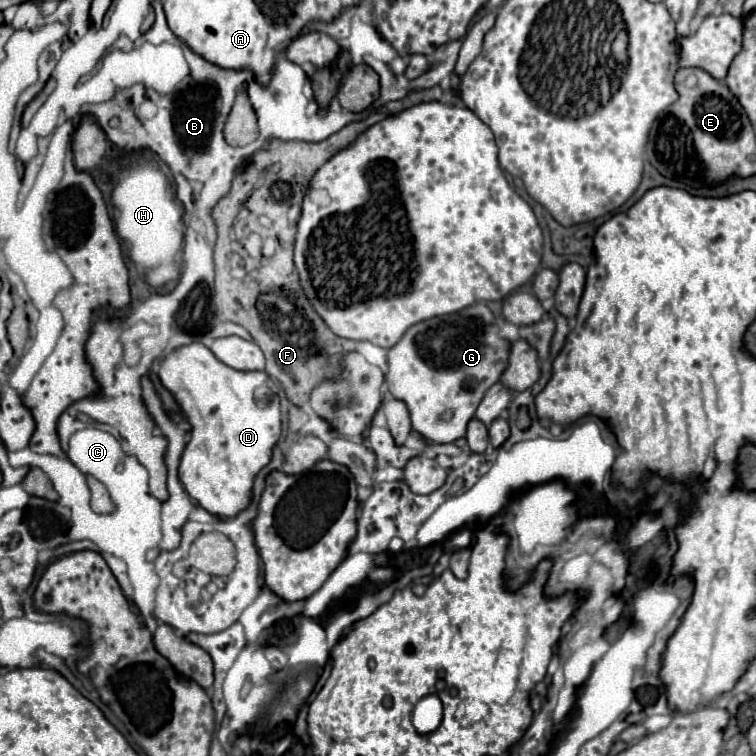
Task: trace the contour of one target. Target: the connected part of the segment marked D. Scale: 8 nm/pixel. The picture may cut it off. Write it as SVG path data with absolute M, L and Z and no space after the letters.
M199 342L179 346L169 352L159 362L159 380L175 396L181 412L191 424L191 440L187 442L181 456L179 480L183 482L191 500L203 506L213 516L237 516L251 502L253 480L259 470L269 464L271 450L281 438L281 406L277 384L265 372L243 372L229 368L227 364L217 360L207 346Z

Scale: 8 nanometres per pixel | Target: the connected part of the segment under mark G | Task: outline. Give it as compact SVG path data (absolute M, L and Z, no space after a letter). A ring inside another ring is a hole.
M485 302L467 306L459 312L447 314L447 316L437 316L437 318L429 318L425 322L419 322L415 326L411 326L405 336L399 340L399 344L395 344L389 354L387 354L387 362L389 362L389 370L387 370L387 386L389 392L393 394L393 398L403 400L409 408L411 414L411 424L413 430L417 430L419 434L423 434L427 440L433 440L437 444L447 444L447 442L455 442L457 438L465 436L467 430L467 422L473 418L479 402L483 400L485 392L499 382L505 366L507 366L507 358L509 358L509 340L503 340L499 336L495 318L491 314L491 310L485 306ZM443 412L453 412L453 420L443 422L439 420L439 416Z

